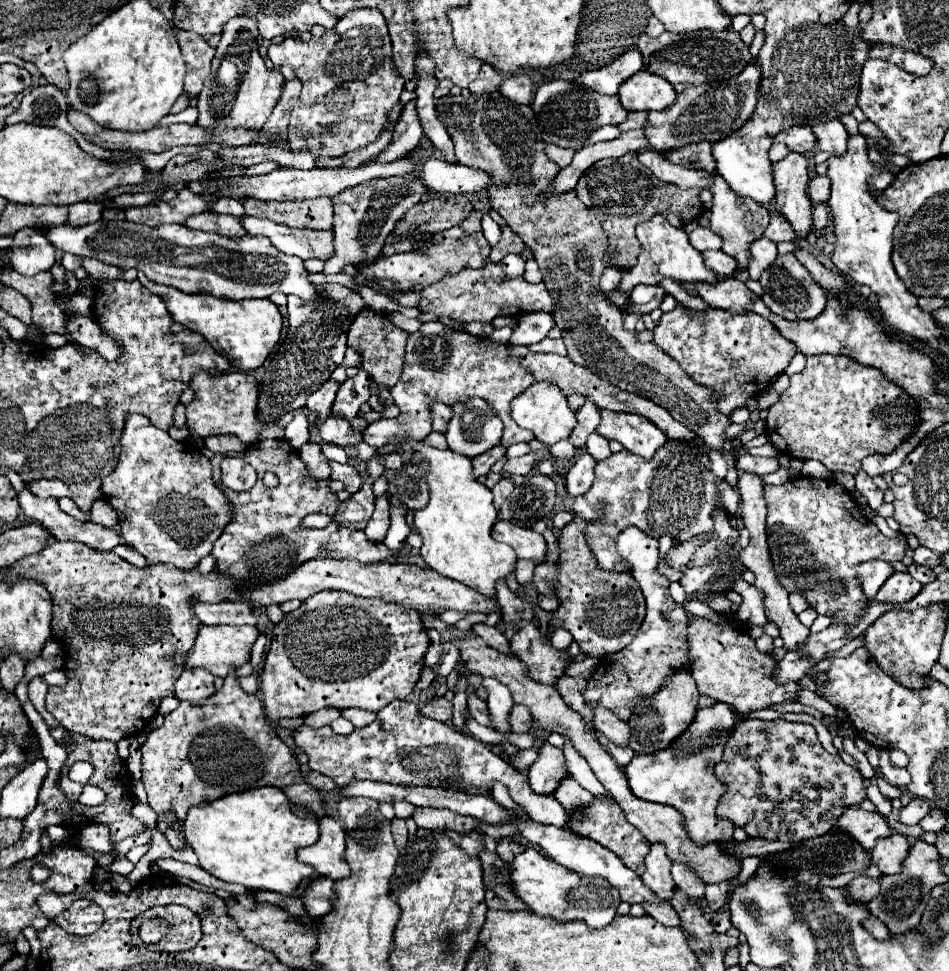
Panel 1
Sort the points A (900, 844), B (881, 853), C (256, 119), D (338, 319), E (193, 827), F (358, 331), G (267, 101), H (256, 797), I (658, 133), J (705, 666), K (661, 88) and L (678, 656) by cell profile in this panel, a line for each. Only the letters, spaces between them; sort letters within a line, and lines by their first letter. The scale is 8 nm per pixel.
A B
C G
D
E H
F
I
J
K
L

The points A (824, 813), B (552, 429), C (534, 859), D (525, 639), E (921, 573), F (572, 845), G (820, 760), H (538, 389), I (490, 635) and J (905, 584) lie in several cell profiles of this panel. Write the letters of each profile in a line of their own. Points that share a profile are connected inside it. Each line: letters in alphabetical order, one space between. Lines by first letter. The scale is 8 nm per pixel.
A G
B H
C
D
E
F
I
J

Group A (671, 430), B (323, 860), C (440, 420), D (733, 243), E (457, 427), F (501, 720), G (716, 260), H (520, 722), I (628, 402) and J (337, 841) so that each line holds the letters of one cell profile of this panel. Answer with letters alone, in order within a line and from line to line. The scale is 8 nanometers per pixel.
A I
B J
C
D
E
F
G
H

